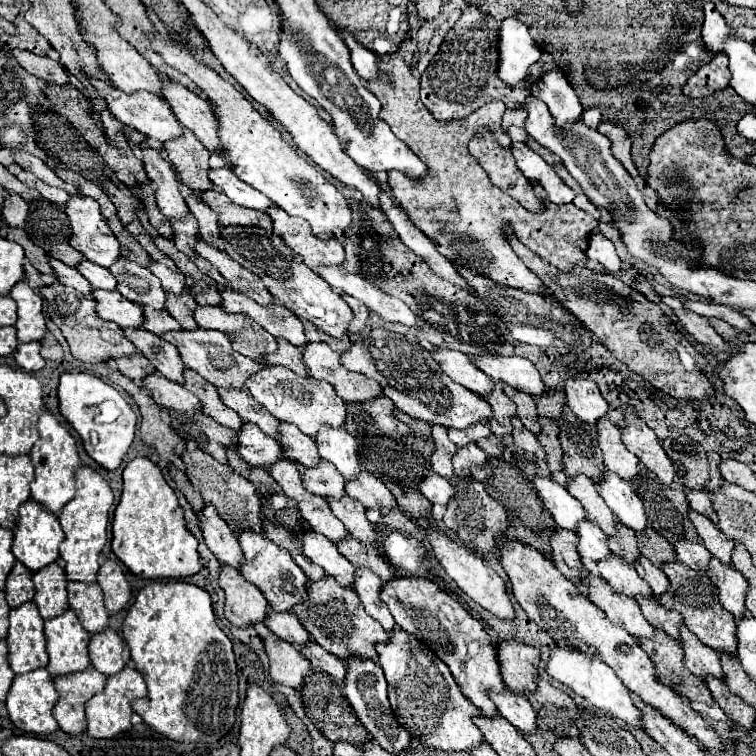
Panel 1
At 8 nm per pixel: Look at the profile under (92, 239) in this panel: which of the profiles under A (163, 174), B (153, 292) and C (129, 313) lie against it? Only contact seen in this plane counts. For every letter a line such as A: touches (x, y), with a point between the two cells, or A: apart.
A: apart
B: touches (113, 262)
C: apart

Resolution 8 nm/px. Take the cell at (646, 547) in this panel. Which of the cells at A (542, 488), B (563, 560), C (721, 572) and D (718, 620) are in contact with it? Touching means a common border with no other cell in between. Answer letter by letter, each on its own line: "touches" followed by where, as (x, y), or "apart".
A: apart
B: apart
C: apart
D: touches (667, 561)

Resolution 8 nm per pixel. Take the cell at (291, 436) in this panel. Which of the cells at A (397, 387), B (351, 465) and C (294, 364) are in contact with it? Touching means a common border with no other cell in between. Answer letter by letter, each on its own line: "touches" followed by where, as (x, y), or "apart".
A: apart
B: touches (316, 447)
C: apart

